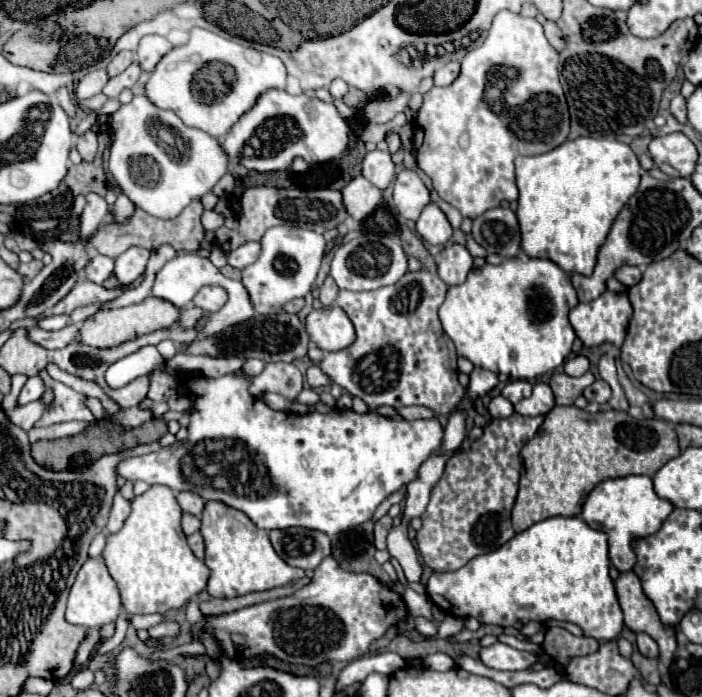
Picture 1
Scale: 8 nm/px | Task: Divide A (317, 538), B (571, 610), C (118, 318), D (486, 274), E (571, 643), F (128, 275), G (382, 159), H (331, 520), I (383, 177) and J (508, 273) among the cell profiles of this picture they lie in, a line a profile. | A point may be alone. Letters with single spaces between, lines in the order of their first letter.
A
B
C
D J
E
F
G I
H

